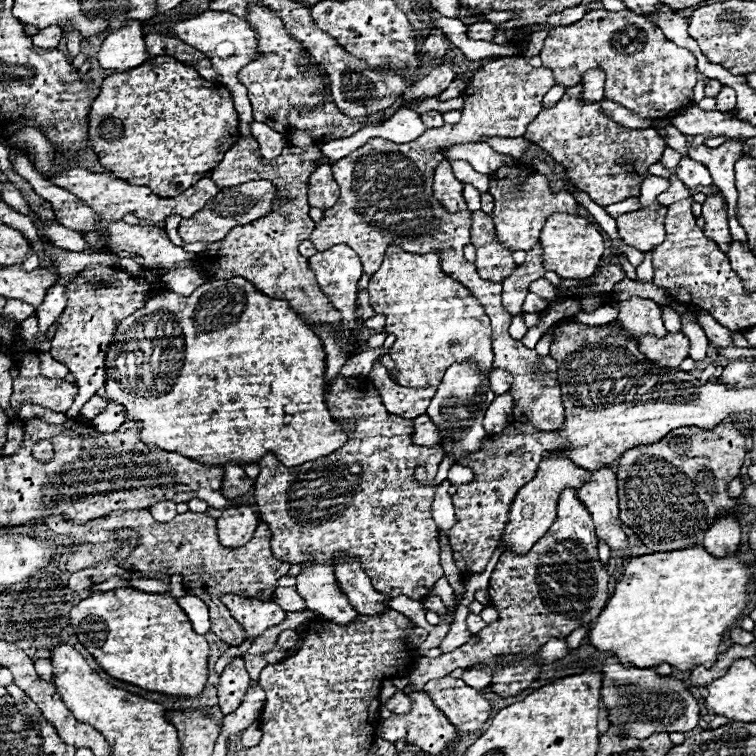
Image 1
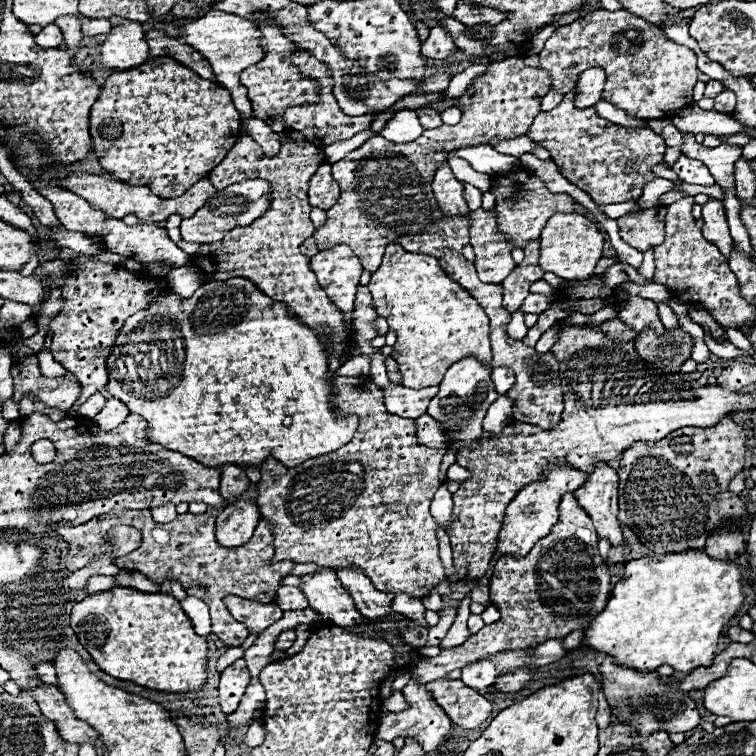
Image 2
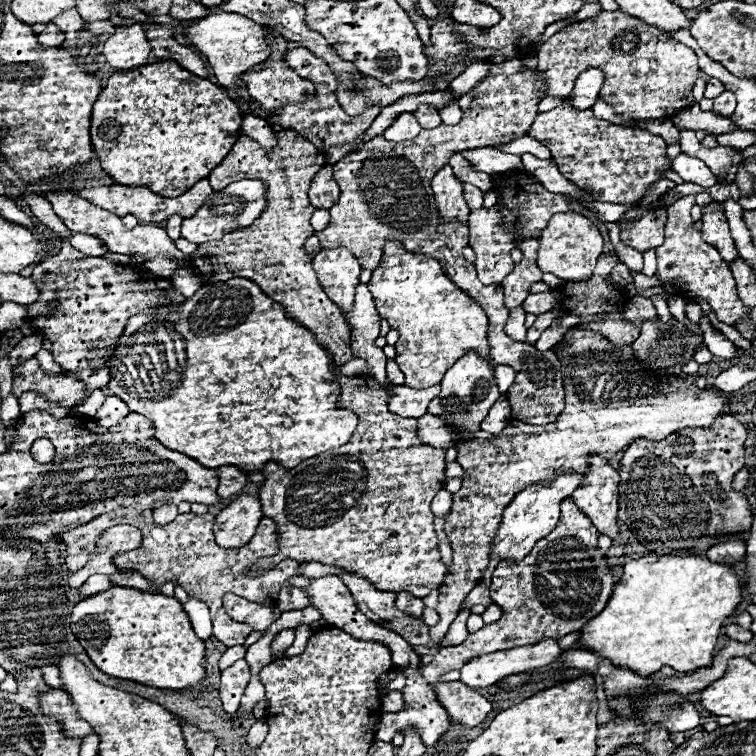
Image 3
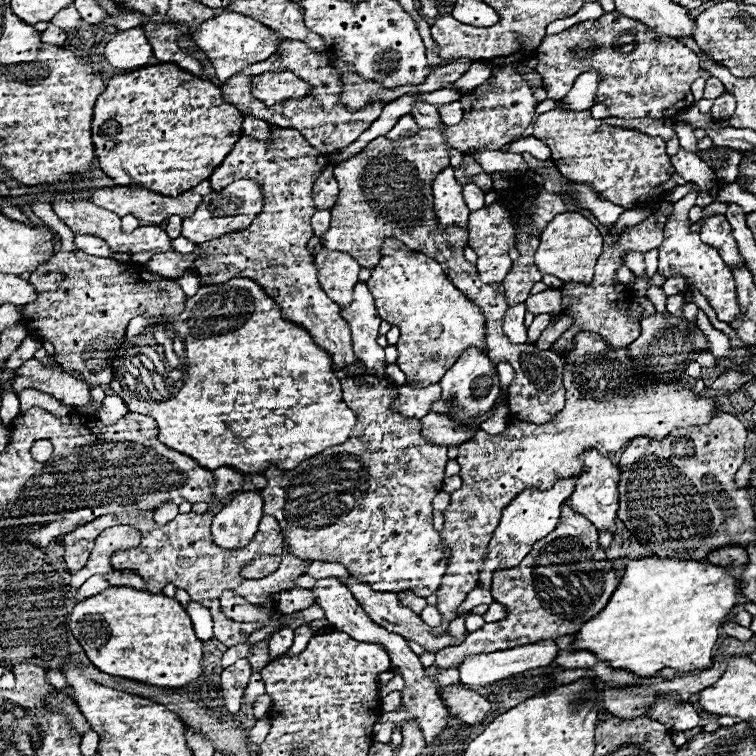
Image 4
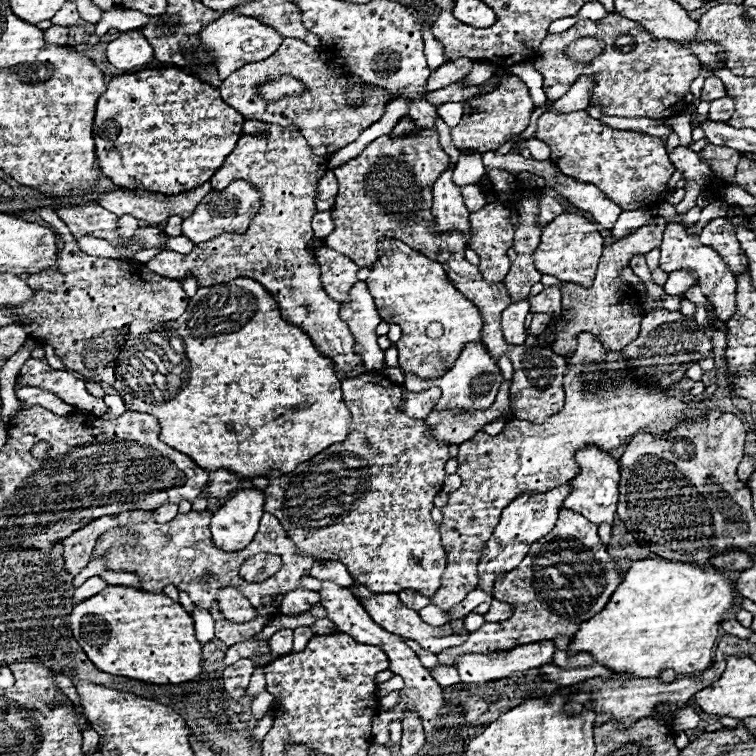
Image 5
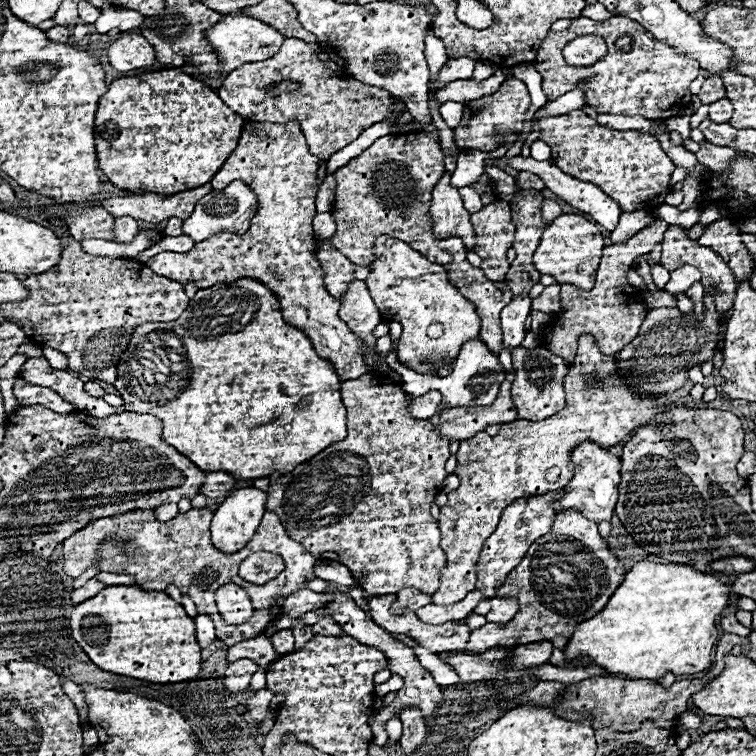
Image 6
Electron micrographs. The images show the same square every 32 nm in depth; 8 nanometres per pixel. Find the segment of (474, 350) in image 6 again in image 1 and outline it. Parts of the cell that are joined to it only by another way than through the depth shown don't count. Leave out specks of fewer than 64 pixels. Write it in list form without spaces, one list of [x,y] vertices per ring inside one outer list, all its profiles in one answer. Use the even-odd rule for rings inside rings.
[[[472,360],[456,362],[446,370],[436,396],[428,406],[428,416],[436,422],[436,426],[440,428],[440,434],[444,436],[442,450],[446,454],[454,454],[454,458],[458,460],[462,454],[474,452],[476,448],[480,448],[482,438],[486,434],[482,428],[482,418],[494,398],[496,394],[490,388],[488,374],[482,372],[476,362]]]

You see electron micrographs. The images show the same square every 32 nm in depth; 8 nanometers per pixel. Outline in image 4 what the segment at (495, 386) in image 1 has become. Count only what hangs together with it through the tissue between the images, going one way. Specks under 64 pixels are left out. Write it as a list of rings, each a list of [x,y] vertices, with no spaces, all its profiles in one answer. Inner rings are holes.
[[[500,362],[500,364],[496,364],[496,368],[498,368],[498,376],[500,376],[500,380],[502,380],[502,388],[510,386],[510,382],[514,380],[514,370],[512,370],[512,366],[506,364],[506,362]]]

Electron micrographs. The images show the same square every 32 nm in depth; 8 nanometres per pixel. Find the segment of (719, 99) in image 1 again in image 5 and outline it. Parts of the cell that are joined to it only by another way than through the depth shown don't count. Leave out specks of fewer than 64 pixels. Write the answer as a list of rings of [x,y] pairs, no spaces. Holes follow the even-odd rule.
[[[724,96],[724,98],[714,100],[714,102],[710,104],[710,114],[708,114],[708,118],[714,120],[714,122],[726,122],[726,120],[732,116],[732,112],[734,112],[734,100],[728,98],[728,96]]]

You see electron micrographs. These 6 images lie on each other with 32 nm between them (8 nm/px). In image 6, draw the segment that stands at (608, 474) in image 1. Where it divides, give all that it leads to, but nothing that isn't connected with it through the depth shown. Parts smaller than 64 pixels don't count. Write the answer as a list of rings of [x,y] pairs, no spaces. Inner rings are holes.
[[[586,440],[584,444],[578,444],[572,454],[570,454],[570,462],[574,464],[574,476],[572,480],[566,484],[564,488],[564,496],[562,500],[556,500],[554,510],[568,510],[574,508],[578,512],[582,512],[588,520],[600,522],[600,520],[610,520],[612,512],[614,512],[614,504],[618,500],[618,484],[620,484],[620,458],[616,454],[612,454],[610,450],[602,448],[598,442],[590,442]]]

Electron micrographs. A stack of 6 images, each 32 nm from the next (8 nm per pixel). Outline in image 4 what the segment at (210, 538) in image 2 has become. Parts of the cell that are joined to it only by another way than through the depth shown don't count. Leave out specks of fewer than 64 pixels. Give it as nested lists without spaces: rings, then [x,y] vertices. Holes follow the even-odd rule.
[[[124,510],[120,514],[106,514],[100,516],[88,524],[84,524],[82,528],[72,530],[72,534],[66,534],[62,538],[64,544],[64,560],[66,560],[66,568],[70,574],[76,574],[78,570],[82,570],[88,562],[88,556],[92,552],[94,540],[98,538],[100,532],[104,532],[106,528],[112,526],[120,526],[120,524],[128,524],[134,526],[142,540],[136,548],[128,548],[128,550],[118,550],[110,556],[110,564],[114,570],[130,570],[136,572],[138,576],[142,576],[142,580],[146,582],[146,590],[152,594],[160,594],[162,588],[166,584],[174,584],[176,588],[182,588],[190,594],[190,598],[198,604],[202,604],[204,608],[208,608],[212,612],[214,618],[214,636],[226,644],[226,646],[234,646],[234,644],[242,644],[250,638],[252,632],[260,630],[260,626],[254,622],[250,624],[228,624],[226,616],[220,610],[220,592],[224,590],[234,590],[242,596],[246,596],[252,604],[256,606],[264,606],[264,608],[274,608],[278,604],[278,598],[274,598],[276,594],[296,588],[296,578],[306,574],[306,568],[312,564],[312,560],[300,560],[296,556],[292,556],[292,552],[288,552],[288,544],[284,540],[284,534],[280,532],[280,526],[276,522],[276,518],[264,514],[264,518],[260,520],[260,528],[254,536],[254,540],[242,548],[242,550],[222,550],[212,542],[212,534],[210,534],[210,522],[212,522],[212,512],[204,512],[204,514],[196,514],[196,512],[188,512],[188,514],[178,514],[172,522],[168,524],[156,524],[152,520],[152,512],[148,510]],[[258,554],[284,554],[280,568],[262,578],[256,580],[256,584],[246,584],[246,578],[240,576],[240,570],[246,562],[250,562],[254,556]]]

